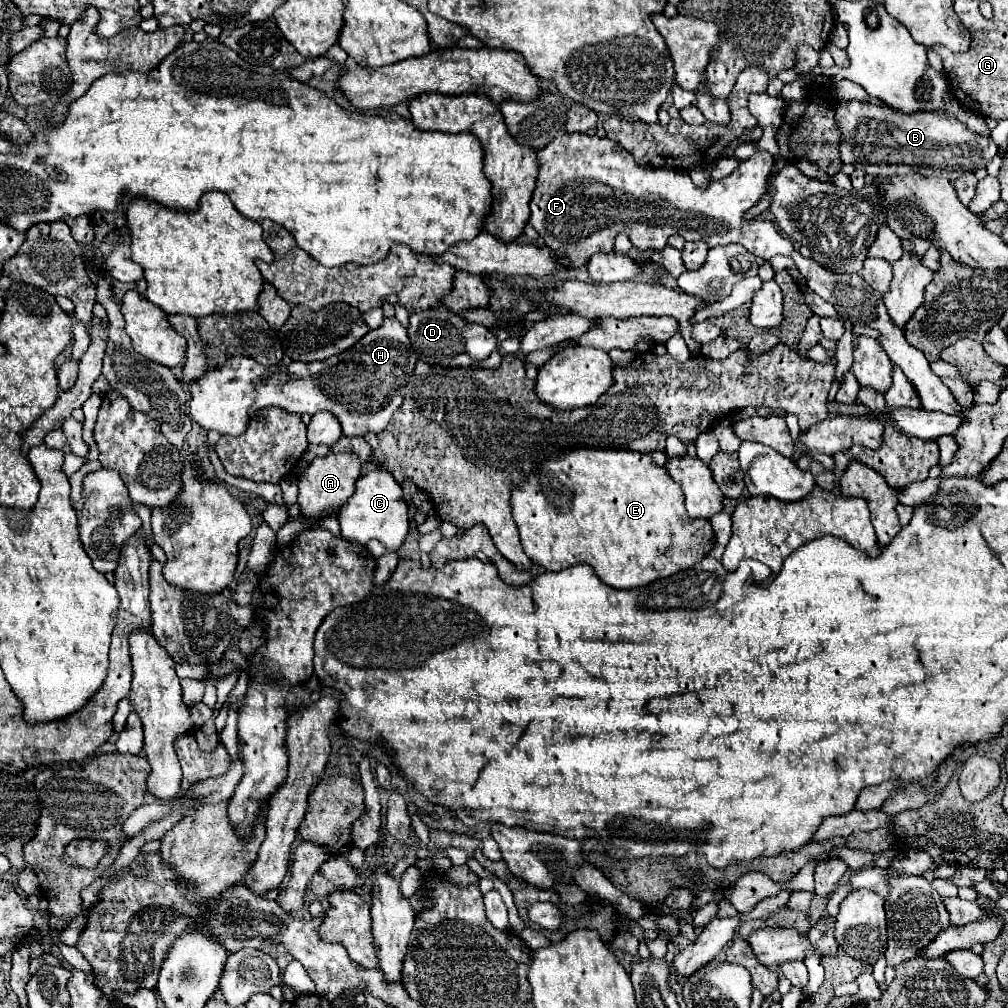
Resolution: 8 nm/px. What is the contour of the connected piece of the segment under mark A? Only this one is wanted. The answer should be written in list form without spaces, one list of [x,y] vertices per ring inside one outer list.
[[[327,453],[325,457],[315,459],[305,473],[299,477],[299,507],[301,507],[301,517],[305,519],[317,519],[325,511],[341,509],[347,499],[355,491],[355,481],[361,475],[361,463],[355,455],[351,453]]]

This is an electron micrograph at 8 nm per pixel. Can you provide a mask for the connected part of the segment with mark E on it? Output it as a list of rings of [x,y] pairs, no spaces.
[[[575,449],[563,457],[551,457],[547,463],[543,463],[543,467],[539,467],[521,487],[517,487],[513,491],[511,497],[511,507],[513,507],[513,519],[519,527],[521,533],[521,545],[525,555],[535,561],[537,565],[541,565],[547,571],[561,571],[579,563],[589,563],[597,577],[607,583],[609,587],[615,589],[633,589],[633,587],[641,587],[641,585],[649,585],[661,577],[669,577],[677,571],[685,571],[689,567],[693,567],[695,563],[699,563],[705,555],[709,555],[709,551],[715,545],[713,539],[713,529],[711,523],[707,519],[689,519],[689,515],[685,515],[685,503],[683,503],[683,495],[681,495],[681,487],[677,487],[677,483],[673,483],[673,479],[669,477],[669,473],[663,467],[653,465],[649,455],[641,455],[637,451],[621,451],[621,449]]]

